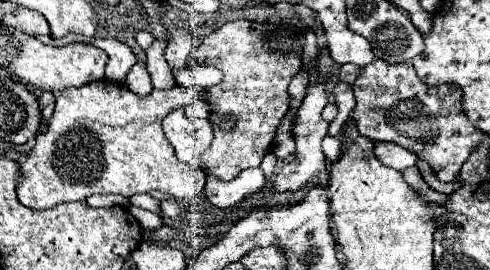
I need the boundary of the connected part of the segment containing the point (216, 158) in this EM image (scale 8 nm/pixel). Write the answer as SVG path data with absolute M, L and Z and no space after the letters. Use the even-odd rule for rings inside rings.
M235 19L235 21L223 23L219 29L209 33L201 41L201 45L193 51L187 65L189 63L191 65L211 65L223 73L221 83L207 87L207 103L211 107L211 127L213 127L215 137L213 137L211 147L201 155L201 163L205 165L209 175L213 175L221 181L231 181L243 169L259 167L265 153L273 149L275 131L291 109L291 95L289 95L287 87L289 87L291 79L301 71L303 45L305 45L305 29L299 29L289 21L261 23L261 21L249 21L249 19ZM225 115L235 117L235 123L231 129L223 127Z

